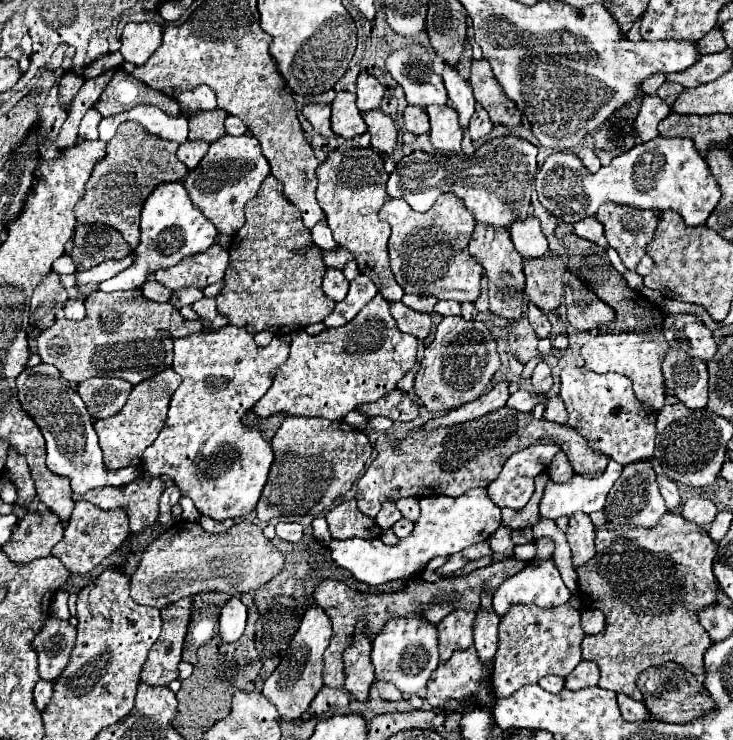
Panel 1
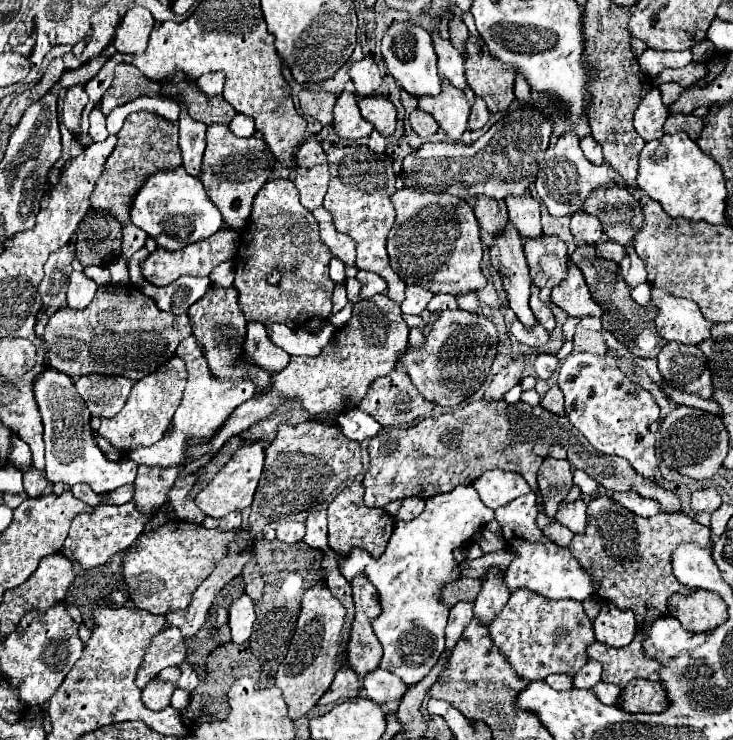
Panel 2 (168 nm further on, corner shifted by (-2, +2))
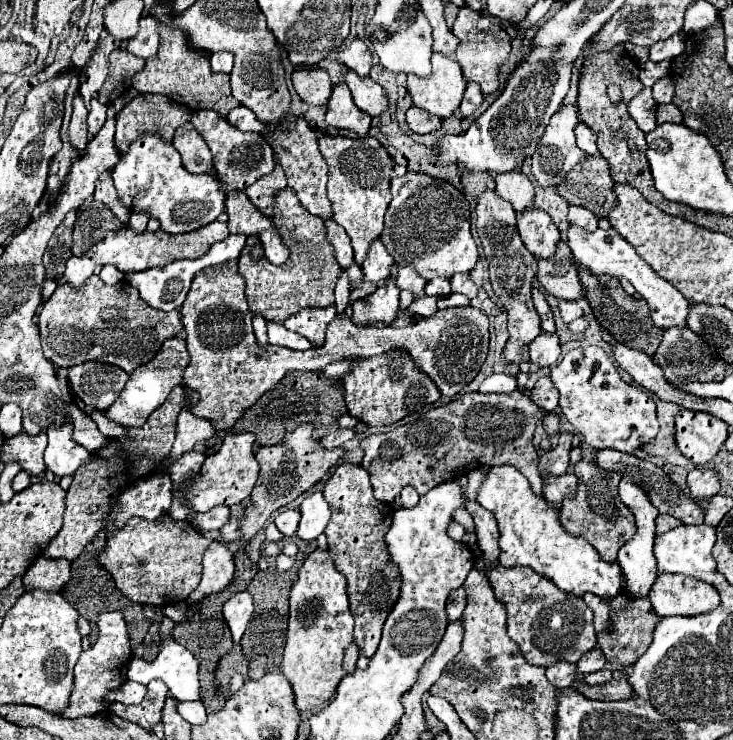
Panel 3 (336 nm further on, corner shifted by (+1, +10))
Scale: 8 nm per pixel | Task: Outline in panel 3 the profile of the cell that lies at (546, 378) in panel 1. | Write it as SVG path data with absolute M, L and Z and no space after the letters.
M541 332L535 340L529 342L527 350L529 350L529 358L531 358L533 364L539 364L541 368L543 366L553 366L557 362L559 354L561 354L559 336Z

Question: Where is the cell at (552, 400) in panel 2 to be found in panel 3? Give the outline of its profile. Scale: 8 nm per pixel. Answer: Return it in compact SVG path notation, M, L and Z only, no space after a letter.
M549 376L537 380L537 384L535 384L533 390L531 390L531 400L533 400L541 410L547 410L547 412L555 412L555 410L557 410L559 392L555 390L555 386L553 386L553 382L551 382Z

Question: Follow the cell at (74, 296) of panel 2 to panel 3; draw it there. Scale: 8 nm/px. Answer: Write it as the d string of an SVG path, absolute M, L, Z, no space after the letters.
M211 222L205 228L193 230L193 232L185 232L185 234L167 234L163 230L157 232L143 232L143 234L135 234L129 230L115 230L111 234L107 234L107 238L103 238L97 246L91 246L91 250L87 250L87 254L81 256L71 256L67 260L67 268L65 268L65 282L69 282L73 288L81 288L83 282L87 282L87 278L93 274L93 268L97 265L111 264L117 267L121 272L139 272L139 270L147 270L153 266L165 266L173 260L183 260L183 258L201 258L211 244L223 240L229 236L227 224L225 222Z

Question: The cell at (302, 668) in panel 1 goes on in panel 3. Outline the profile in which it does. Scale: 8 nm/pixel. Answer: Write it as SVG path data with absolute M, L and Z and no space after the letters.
M317 548L305 558L299 580L291 588L289 606L289 630L281 672L293 686L297 710L305 712L331 700L337 684L347 674L343 670L343 650L353 642L353 614L349 610L347 582L327 550Z

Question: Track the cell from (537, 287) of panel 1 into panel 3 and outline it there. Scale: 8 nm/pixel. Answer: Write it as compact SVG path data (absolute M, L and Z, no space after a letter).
M539 208L523 210L523 214L517 214L517 230L525 248L535 258L551 258L555 254L559 230L547 212Z

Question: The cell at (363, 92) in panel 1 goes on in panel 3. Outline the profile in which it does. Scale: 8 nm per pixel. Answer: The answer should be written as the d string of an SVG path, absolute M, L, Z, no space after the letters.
M353 40L345 50L337 54L337 60L347 68L355 70L359 76L369 76L371 70L371 52L363 40Z

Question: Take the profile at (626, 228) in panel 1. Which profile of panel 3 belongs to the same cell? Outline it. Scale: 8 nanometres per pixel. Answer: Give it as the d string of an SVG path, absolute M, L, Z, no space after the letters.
M595 154L583 158L583 162L557 186L557 192L569 204L579 204L603 218L615 206L613 184L607 160Z

